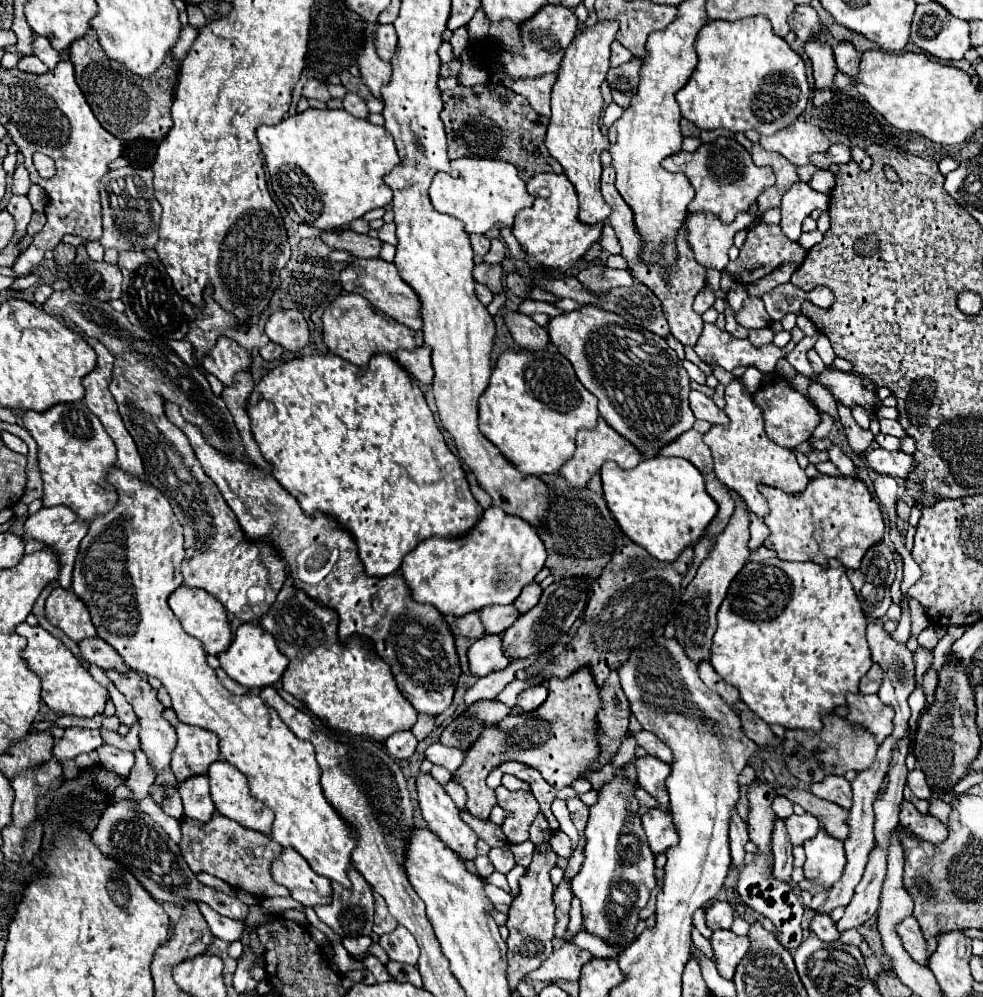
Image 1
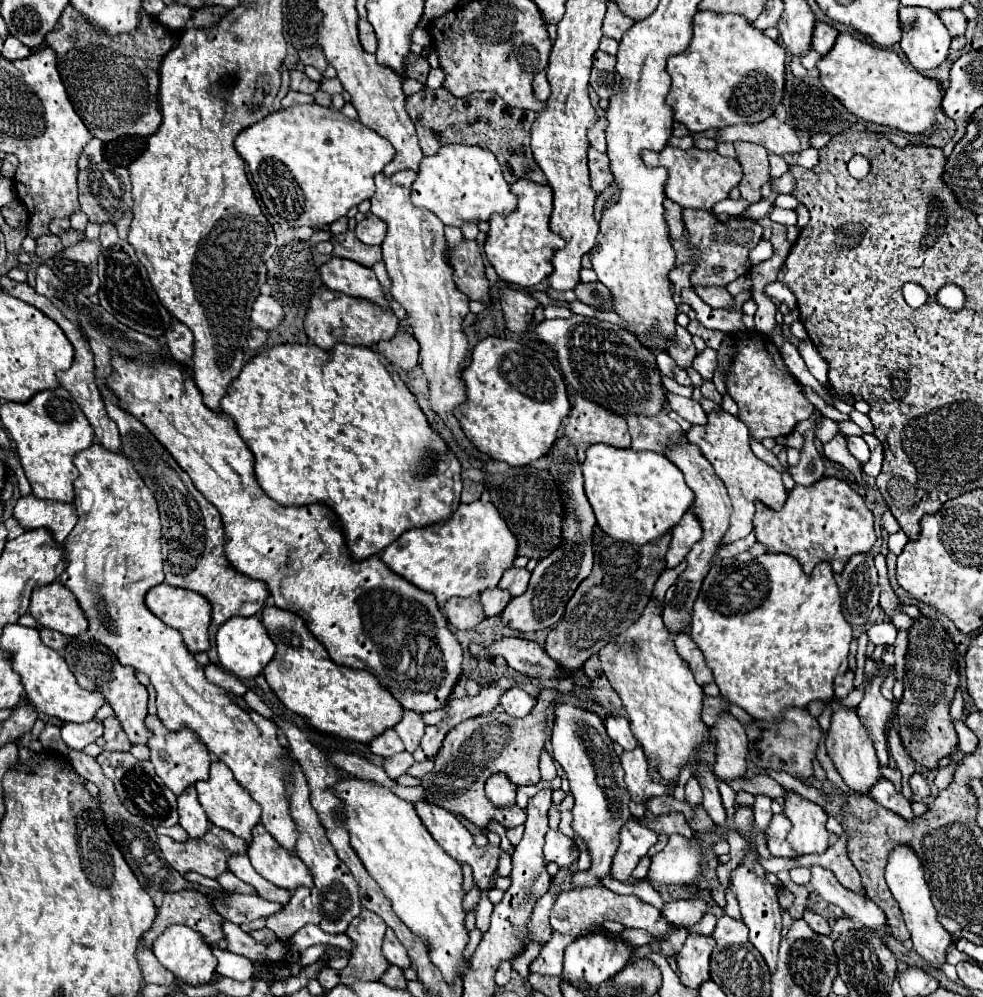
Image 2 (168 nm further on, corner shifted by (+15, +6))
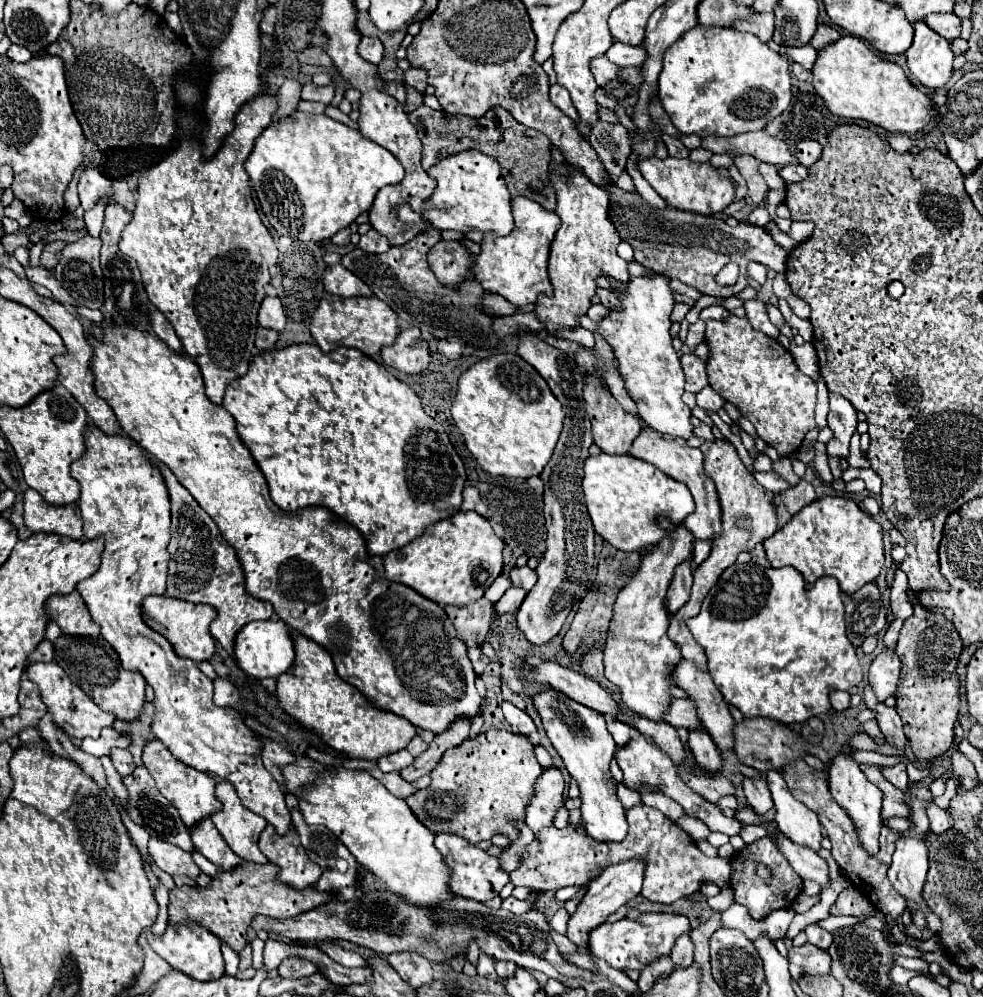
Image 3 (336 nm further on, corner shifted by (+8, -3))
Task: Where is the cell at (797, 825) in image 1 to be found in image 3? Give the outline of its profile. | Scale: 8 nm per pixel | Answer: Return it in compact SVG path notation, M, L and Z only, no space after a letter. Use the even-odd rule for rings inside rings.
M767 836L749 844L749 846L745 846L743 850L739 850L731 858L731 868L733 868L733 872L731 872L729 888L733 890L735 902L743 904L749 910L749 914L757 920L761 920L763 914L767 914L767 912L781 910L781 908L791 908L793 902L797 900L797 896L803 890L803 878L799 878L799 874L795 874L795 870L791 870L791 866L787 866L787 860L783 858L783 854L779 854L779 848ZM759 864L769 868L769 872L771 872L769 880L765 880L757 874Z

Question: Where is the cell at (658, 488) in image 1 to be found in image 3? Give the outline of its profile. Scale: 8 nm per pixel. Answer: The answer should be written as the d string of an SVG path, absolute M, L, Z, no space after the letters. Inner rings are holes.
M601 452L599 456L589 456L583 472L581 486L593 528L617 550L631 552L657 544L665 536L665 530L661 530L655 522L657 516L667 516L679 524L687 514L691 514L691 510L695 510L691 492L683 482L669 478L653 464L637 460L629 454L609 456Z

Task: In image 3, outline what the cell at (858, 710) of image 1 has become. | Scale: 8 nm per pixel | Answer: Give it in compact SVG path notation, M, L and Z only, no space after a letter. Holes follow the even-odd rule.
M837 754L829 768L829 790L831 790L831 796L835 798L835 802L851 818L861 846L867 850L867 854L875 856L879 852L879 832L883 826L879 788L875 784L867 782L867 778L863 778L863 772L859 770L859 764L853 758L849 758L847 754Z

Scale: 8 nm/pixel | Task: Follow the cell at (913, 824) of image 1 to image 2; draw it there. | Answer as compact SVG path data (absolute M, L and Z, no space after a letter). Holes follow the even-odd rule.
M880 779L872 789L870 789L870 795L876 803L880 803L882 807L886 807L888 811L900 815L902 819L906 821L912 821L914 819L914 813L912 813L912 807L908 803L908 799L902 797L902 793L898 793L894 789L892 783L888 783L886 779Z

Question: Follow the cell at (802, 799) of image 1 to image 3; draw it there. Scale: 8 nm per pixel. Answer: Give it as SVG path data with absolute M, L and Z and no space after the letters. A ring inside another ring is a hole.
M683 768L677 770L679 778L691 786L691 790L695 794L699 794L701 798L705 798L707 802L711 804L717 804L719 798L723 796L729 796L729 794L735 794L735 786L723 776L723 774L715 774L715 776L697 776L697 774L691 774Z

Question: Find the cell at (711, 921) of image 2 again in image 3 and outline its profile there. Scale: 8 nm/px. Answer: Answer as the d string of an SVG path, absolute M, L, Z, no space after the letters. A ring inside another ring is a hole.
M683 934L683 936L677 938L677 942L675 942L669 958L673 962L673 970L683 968L683 966L685 968L691 966L691 962L693 962L693 942L691 942L691 938L687 934Z

